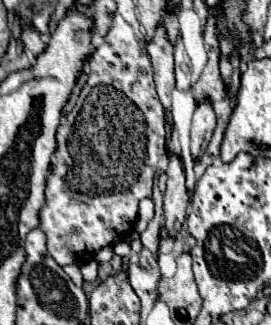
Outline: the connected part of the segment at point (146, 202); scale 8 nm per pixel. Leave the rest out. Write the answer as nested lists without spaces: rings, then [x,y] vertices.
[[[151,198],[142,199],[139,203],[139,211],[137,221],[135,222],[135,230],[141,234],[146,228],[149,221],[154,216],[154,203]]]

